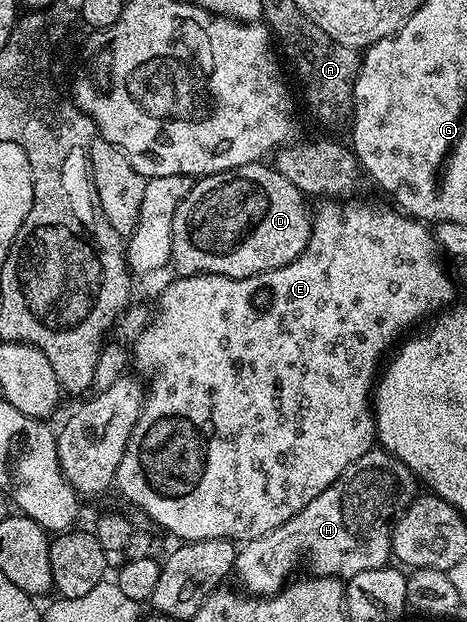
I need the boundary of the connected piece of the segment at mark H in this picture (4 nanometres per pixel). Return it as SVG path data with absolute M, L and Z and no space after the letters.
M374 446L366 454L362 454L362 458L350 462L350 466L346 466L346 470L342 470L336 481L326 490L322 490L322 494L318 494L318 498L314 498L310 506L298 510L298 514L282 522L278 530L270 530L270 534L262 538L243 541L236 550L235 579L238 578L244 583L245 593L267 598L275 596L293 579L292 571L299 566L300 560L305 560L315 575L337 578L347 578L362 574L362 570L385 567L392 556L394 517L407 508L417 495L418 481L410 469L383 448Z

